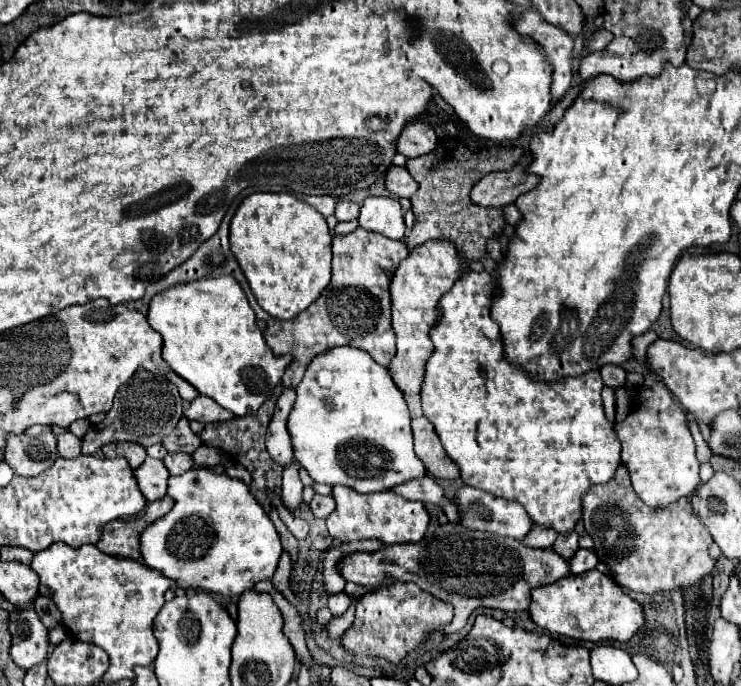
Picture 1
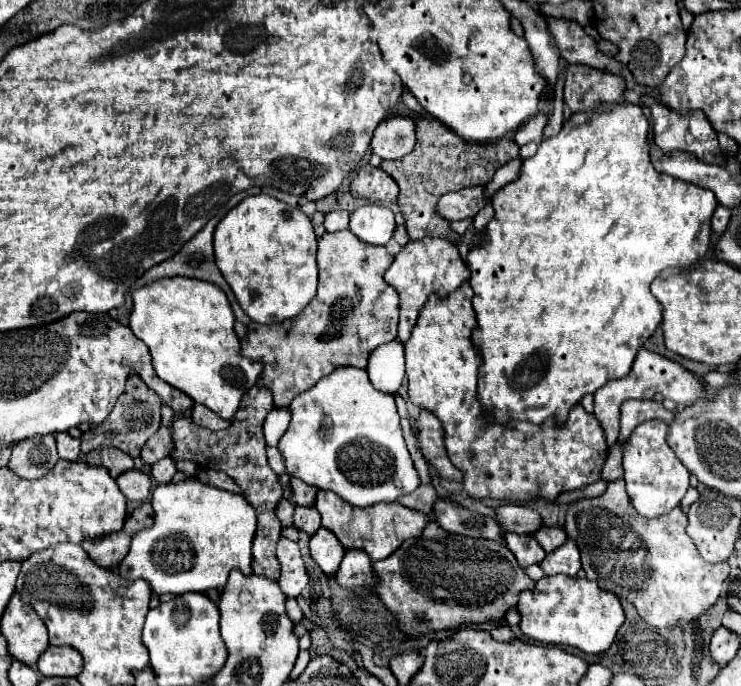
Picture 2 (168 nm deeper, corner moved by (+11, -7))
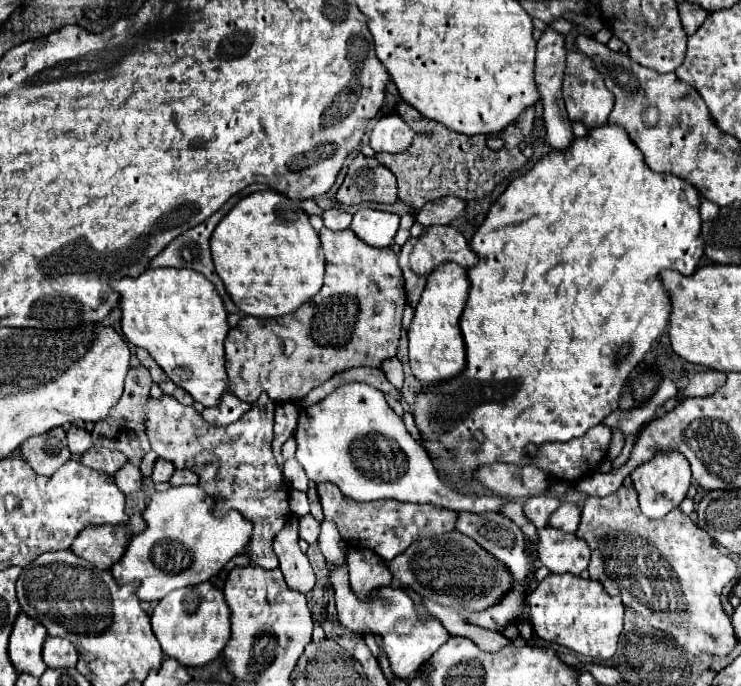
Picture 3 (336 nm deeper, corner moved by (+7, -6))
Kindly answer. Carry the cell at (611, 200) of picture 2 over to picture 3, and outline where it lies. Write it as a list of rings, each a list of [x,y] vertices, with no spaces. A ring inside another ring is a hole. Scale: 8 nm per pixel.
[[[600,125],[596,129],[588,129],[586,137],[574,137],[572,145],[564,151],[552,151],[542,157],[530,171],[512,179],[506,191],[496,199],[492,209],[488,211],[484,223],[476,231],[470,241],[470,249],[478,255],[478,265],[468,269],[470,279],[470,295],[464,307],[460,329],[466,343],[466,369],[458,377],[428,387],[416,399],[412,409],[420,435],[424,439],[424,449],[434,457],[434,465],[440,467],[448,477],[464,479],[472,477],[472,471],[486,463],[506,461],[516,465],[526,465],[524,447],[528,443],[546,443],[546,441],[570,441],[572,437],[584,435],[592,425],[598,425],[606,415],[616,411],[618,397],[630,379],[632,371],[644,361],[652,343],[662,335],[670,317],[670,299],[668,293],[660,285],[658,273],[664,269],[674,269],[684,275],[696,271],[700,257],[704,255],[704,241],[700,239],[700,193],[696,193],[694,185],[688,185],[684,179],[672,174],[654,173],[648,169],[644,161],[644,153],[636,149],[636,143],[620,129],[618,125]],[[628,347],[628,355],[618,359],[620,349]]]

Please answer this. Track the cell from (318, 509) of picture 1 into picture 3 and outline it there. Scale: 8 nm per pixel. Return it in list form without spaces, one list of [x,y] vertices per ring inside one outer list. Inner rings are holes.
[[[310,513],[302,515],[300,519],[300,537],[306,539],[308,543],[314,543],[320,535],[320,521],[316,521]]]

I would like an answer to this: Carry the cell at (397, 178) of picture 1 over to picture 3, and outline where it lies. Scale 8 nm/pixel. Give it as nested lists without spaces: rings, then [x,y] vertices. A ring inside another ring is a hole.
[[[360,153],[350,163],[348,175],[342,187],[338,189],[336,199],[346,205],[360,205],[364,201],[396,203],[398,199],[396,177],[392,175],[390,169]]]

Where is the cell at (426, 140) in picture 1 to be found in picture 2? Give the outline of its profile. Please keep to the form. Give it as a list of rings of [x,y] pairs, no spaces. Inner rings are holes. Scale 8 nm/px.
[[[392,116],[374,130],[374,138],[370,142],[370,148],[374,154],[386,160],[404,158],[412,152],[416,144],[414,136],[414,120],[404,116]]]

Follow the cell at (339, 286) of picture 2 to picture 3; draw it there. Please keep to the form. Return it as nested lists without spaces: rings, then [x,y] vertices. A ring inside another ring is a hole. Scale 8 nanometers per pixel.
[[[352,229],[342,231],[320,231],[322,249],[326,255],[326,275],[320,293],[304,303],[298,311],[288,313],[278,319],[242,317],[240,323],[230,329],[224,351],[226,351],[226,371],[230,377],[230,391],[246,401],[254,403],[260,393],[268,393],[274,403],[296,401],[308,395],[310,389],[322,385],[336,373],[352,367],[382,367],[382,361],[396,357],[400,341],[400,321],[406,305],[406,291],[402,281],[402,269],[398,265],[398,255],[394,249],[372,249],[364,245]],[[292,339],[296,349],[292,355],[284,355],[284,341]]]

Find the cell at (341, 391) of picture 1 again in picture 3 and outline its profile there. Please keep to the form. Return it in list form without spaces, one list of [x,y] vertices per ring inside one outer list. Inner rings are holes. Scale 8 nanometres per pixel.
[[[344,383],[322,401],[302,409],[294,439],[298,445],[296,459],[308,479],[314,483],[334,483],[354,501],[398,499],[474,513],[498,511],[506,503],[504,497],[460,495],[444,485],[426,449],[410,437],[404,421],[388,405],[386,395],[368,383]],[[352,385],[358,385],[358,391]]]

